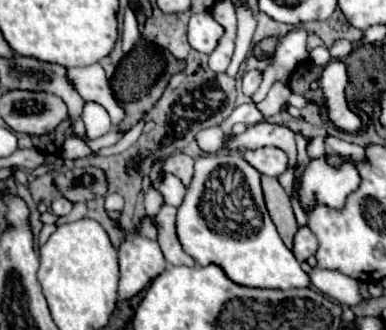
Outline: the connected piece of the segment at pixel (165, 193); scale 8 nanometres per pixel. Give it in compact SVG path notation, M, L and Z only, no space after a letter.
M162 173L152 181L154 189L164 197L164 203L178 207L182 201L182 181L172 173Z

